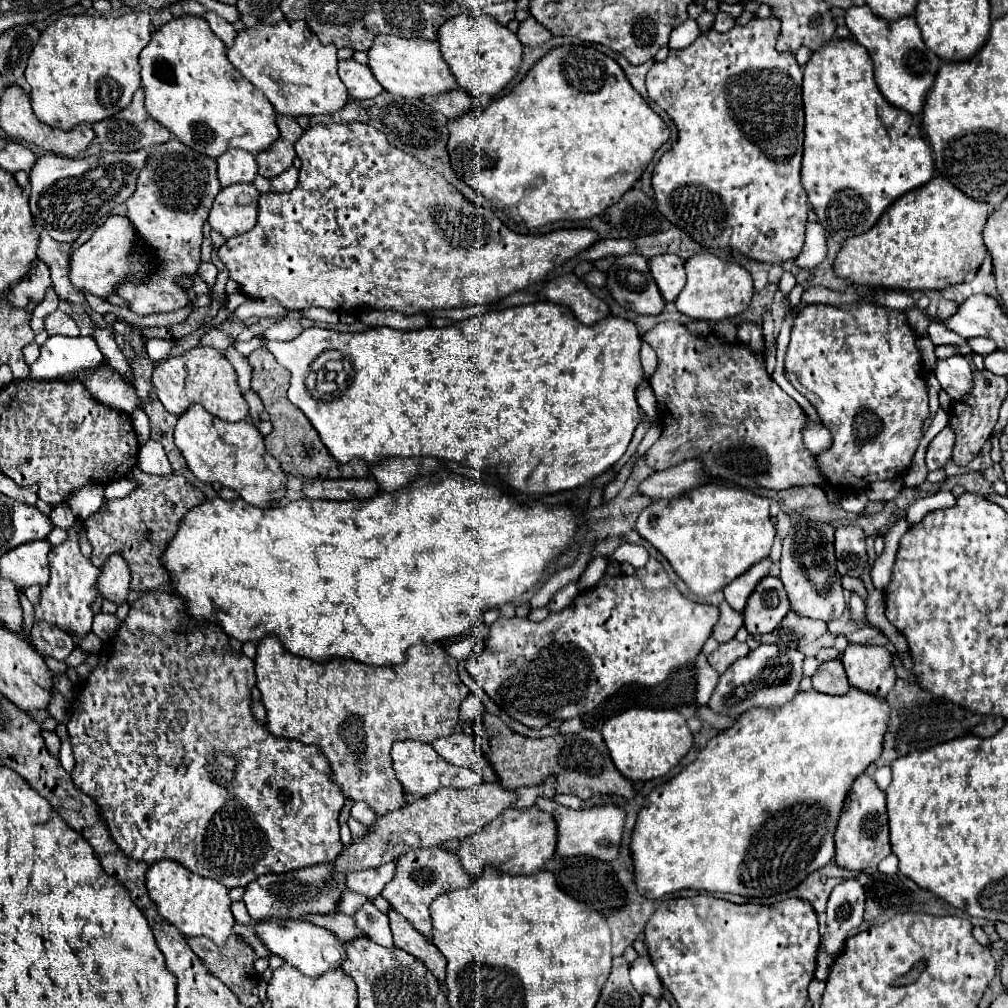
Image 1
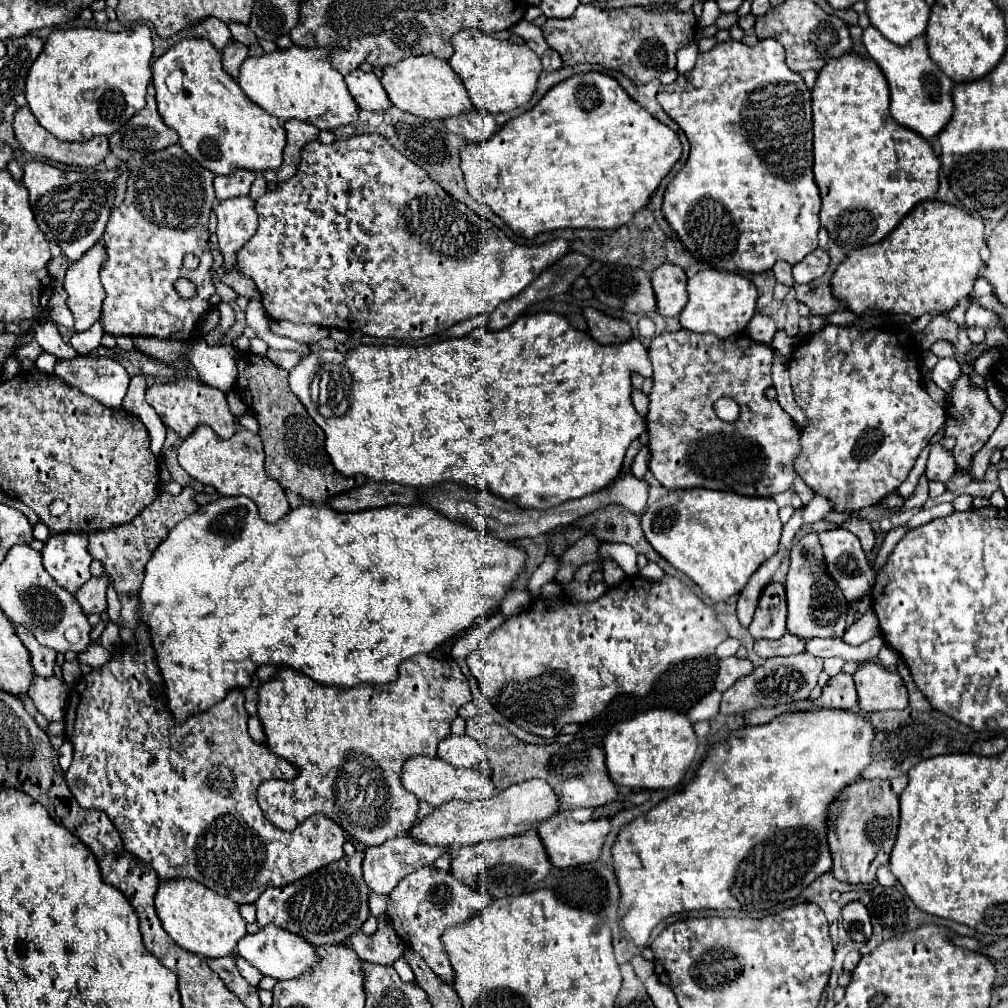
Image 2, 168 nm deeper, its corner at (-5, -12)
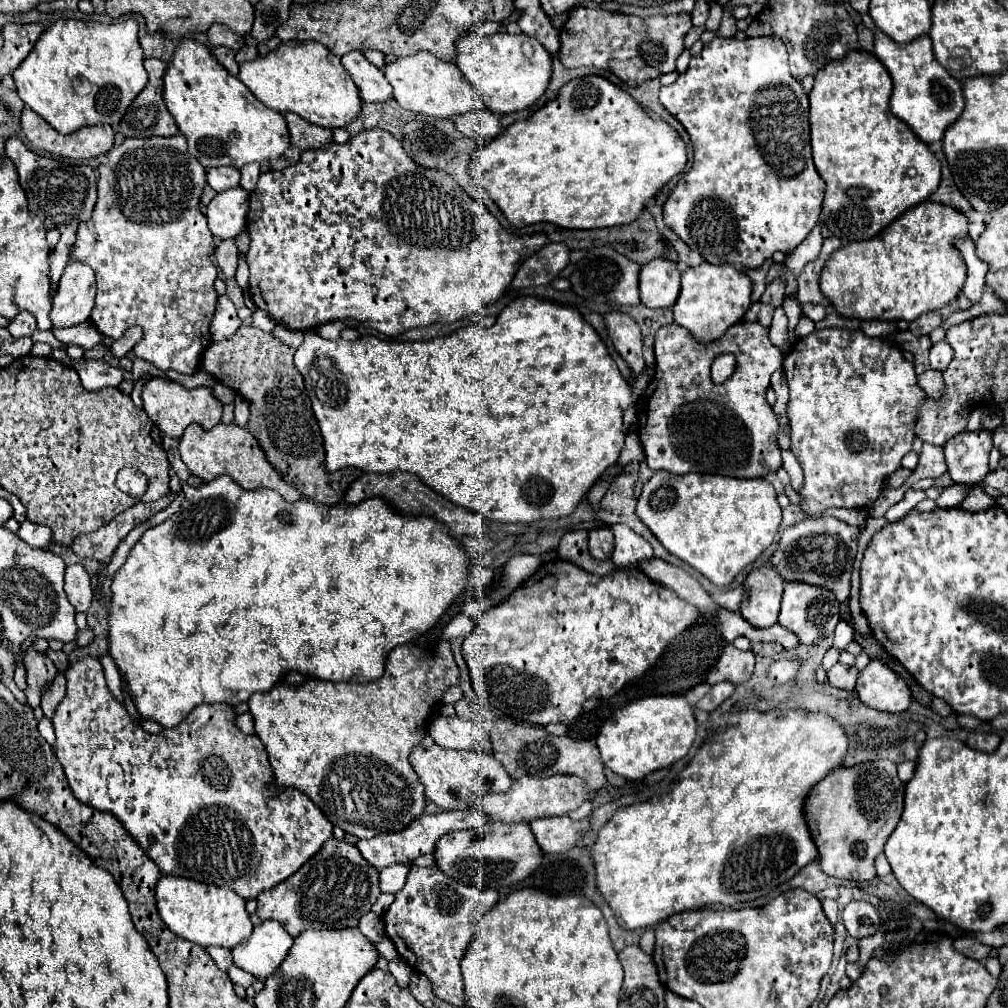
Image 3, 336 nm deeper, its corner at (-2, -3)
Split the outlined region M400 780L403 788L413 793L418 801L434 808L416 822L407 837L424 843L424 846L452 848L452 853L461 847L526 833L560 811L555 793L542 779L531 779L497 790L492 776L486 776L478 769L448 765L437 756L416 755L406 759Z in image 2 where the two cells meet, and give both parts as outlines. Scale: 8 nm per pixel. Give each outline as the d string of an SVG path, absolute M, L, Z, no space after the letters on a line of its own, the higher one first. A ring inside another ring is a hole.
M416 755L406 759L400 773L400 780L406 791L410 791L418 801L428 803L433 808L454 800L471 802L489 799L498 792L492 776L486 776L478 769L462 769L448 765L437 756Z
M531 779L498 790L489 799L465 802L461 800L442 803L408 831L407 837L424 846L452 848L456 853L461 847L474 846L480 842L504 839L536 829L539 823L560 811L558 799L548 783Z

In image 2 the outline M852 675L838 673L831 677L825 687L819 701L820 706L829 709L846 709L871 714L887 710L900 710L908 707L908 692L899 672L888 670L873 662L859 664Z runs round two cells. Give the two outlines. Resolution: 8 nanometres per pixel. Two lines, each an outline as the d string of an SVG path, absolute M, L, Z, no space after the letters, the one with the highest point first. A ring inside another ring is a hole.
M873 662L859 664L852 677L860 712L871 714L908 707L908 692L899 672Z
M841 672L831 677L823 687L819 704L829 709L858 712L858 693L852 675Z

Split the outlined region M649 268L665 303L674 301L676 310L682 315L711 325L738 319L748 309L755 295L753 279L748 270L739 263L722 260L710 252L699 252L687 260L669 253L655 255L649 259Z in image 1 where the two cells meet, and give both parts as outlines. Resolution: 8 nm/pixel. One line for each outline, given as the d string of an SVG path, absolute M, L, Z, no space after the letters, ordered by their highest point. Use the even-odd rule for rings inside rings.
M699 252L685 260L686 283L675 300L676 310L692 319L709 322L711 325L725 320L734 321L750 306L755 295L753 279L749 271L739 263L720 259L710 252Z
M669 253L655 255L649 259L649 268L665 303L675 302L687 281L685 260Z

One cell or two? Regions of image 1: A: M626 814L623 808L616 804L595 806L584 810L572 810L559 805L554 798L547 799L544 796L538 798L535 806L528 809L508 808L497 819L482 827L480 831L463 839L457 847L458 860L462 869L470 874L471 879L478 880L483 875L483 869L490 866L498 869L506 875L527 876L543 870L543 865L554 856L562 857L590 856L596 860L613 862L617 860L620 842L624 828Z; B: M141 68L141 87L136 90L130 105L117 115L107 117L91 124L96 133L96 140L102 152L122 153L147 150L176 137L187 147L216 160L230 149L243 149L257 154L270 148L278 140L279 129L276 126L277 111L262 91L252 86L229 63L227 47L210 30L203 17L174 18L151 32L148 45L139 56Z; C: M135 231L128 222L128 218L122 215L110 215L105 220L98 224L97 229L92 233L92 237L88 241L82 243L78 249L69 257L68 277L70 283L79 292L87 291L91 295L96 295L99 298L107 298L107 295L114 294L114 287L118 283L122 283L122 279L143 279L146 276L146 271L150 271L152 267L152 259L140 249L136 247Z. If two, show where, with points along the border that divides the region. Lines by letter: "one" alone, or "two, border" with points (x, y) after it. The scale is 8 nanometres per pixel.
A: two, border (535, 806), (547, 812), (553, 818), (556, 828), (556, 853)
B: two, border (142, 85), (145, 110), (173, 136)
C: one

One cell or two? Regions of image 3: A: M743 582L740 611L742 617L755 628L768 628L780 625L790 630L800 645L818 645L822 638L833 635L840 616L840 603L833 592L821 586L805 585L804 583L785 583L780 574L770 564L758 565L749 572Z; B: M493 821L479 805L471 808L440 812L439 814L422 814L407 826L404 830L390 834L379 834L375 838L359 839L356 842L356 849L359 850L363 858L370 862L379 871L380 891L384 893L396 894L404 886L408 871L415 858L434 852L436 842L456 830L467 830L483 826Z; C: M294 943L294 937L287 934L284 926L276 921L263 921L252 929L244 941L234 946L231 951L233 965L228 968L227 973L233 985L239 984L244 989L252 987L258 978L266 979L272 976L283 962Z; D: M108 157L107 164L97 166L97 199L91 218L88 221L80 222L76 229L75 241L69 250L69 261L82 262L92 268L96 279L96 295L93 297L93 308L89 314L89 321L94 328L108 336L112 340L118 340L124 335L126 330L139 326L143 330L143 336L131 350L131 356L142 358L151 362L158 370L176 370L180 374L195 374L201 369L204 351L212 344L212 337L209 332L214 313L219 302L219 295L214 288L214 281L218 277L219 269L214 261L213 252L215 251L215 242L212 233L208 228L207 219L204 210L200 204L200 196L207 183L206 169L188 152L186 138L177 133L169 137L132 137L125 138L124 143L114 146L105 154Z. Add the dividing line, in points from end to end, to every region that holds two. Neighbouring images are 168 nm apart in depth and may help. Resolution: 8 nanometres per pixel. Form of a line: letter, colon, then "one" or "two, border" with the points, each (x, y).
A: two, border (784, 582), (780, 603), (777, 624)
B: two, border (410, 865), (399, 862), (391, 863), (378, 870)
C: two, border (232, 965), (245, 969), (257, 978)
D: one

